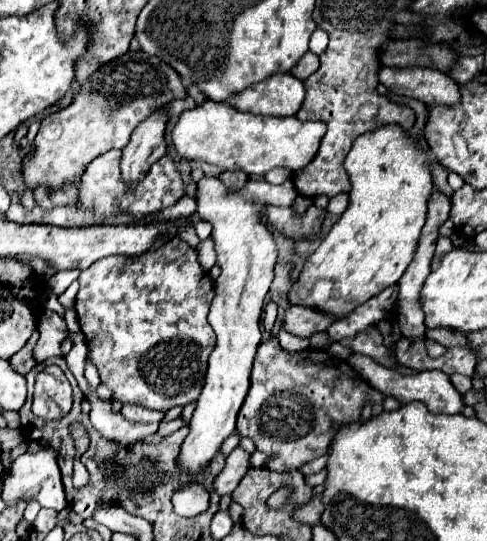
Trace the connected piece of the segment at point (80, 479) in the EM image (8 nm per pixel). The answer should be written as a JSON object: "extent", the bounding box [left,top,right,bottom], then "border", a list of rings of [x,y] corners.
{"extent":[72,457,89,487],"border":[[[79,457],[76,458],[76,462],[74,463],[72,480],[75,487],[80,487],[88,483],[89,474],[85,466],[79,462]]]}

